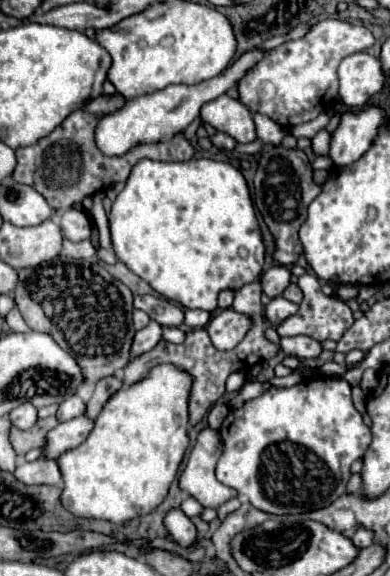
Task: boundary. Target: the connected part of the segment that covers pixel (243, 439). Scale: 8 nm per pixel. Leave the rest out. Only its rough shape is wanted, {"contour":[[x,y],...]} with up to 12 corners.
{"contour":[[344,378],[220,426],[216,478],[268,514],[326,508],[372,432]]}

